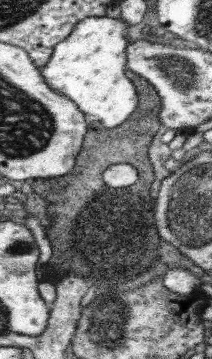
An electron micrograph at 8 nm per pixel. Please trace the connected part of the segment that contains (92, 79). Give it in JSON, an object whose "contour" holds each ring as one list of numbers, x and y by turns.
{"contour":[[87,17,55,45,49,62,40,71,53,92,73,101,85,116,99,121,107,130,119,127,137,109,136,88,125,75,128,28,129,23,120,18]]}

